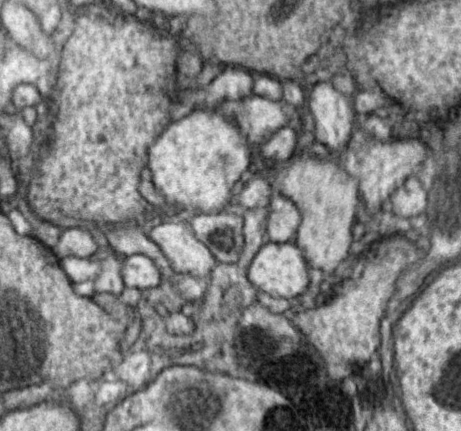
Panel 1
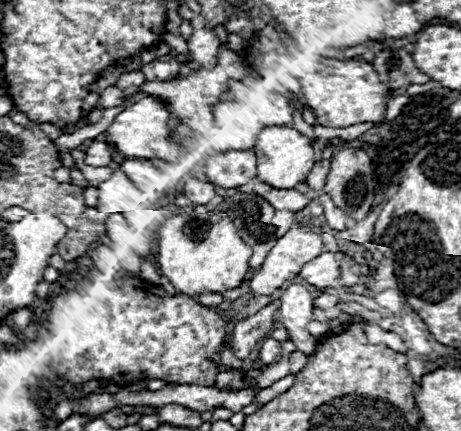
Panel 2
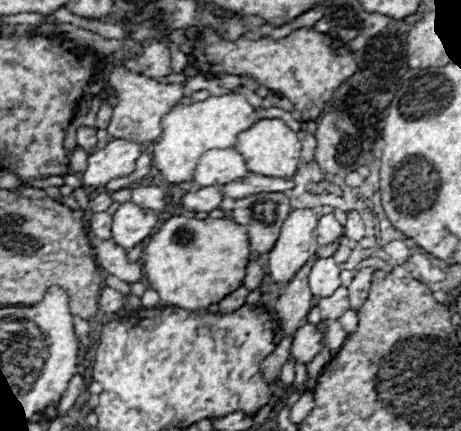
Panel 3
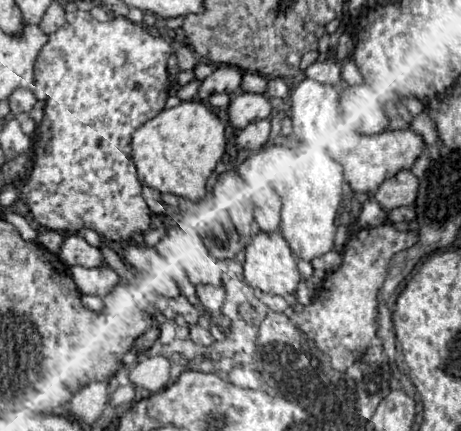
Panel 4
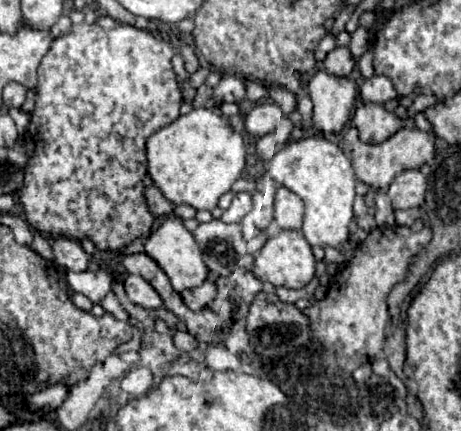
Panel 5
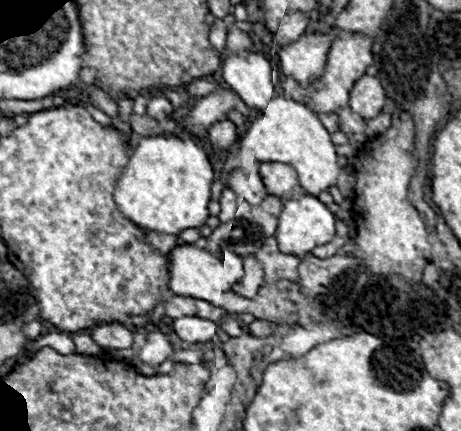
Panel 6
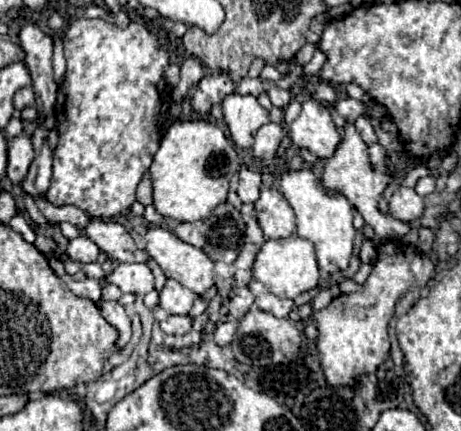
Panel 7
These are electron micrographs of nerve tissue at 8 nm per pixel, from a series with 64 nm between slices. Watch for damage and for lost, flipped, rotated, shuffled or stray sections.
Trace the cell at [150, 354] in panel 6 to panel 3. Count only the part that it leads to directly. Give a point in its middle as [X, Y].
[335, 335]

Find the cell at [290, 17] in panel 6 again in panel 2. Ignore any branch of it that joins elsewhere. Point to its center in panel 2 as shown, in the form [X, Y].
[113, 96]

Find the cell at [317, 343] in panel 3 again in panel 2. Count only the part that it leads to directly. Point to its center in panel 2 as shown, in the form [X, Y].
[271, 349]

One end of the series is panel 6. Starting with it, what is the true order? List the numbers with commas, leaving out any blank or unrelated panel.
6, 5, 4, 1, 3, 7, 2

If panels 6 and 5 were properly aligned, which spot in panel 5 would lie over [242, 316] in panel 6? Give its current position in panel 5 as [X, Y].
[177, 320]

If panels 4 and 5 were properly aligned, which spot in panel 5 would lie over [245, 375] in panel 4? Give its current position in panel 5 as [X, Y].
[228, 358]

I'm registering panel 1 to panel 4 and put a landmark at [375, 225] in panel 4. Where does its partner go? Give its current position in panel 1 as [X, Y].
[388, 235]

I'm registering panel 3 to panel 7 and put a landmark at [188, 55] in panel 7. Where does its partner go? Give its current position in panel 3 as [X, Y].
[103, 307]

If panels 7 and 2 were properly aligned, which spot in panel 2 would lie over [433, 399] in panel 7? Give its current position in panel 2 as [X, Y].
[408, 17]

